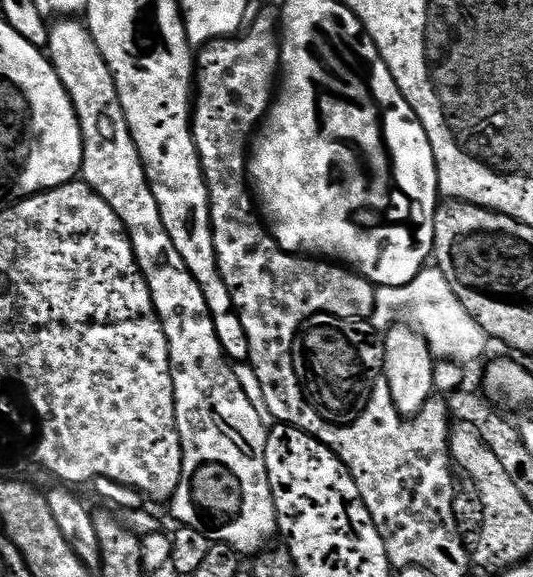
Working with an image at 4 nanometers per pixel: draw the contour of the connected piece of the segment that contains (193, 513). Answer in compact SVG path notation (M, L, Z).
M58 20L49 31L47 56L67 95L73 100L75 115L81 124L83 163L80 180L87 182L110 205L111 211L119 215L135 251L141 274L149 284L157 317L167 335L171 379L177 404L177 430L179 443L183 447L183 475L171 499L173 517L178 521L178 526L203 531L203 535L207 535L210 542L226 544L240 555L260 554L272 542L269 540L273 536L276 538L279 533L275 499L265 462L269 429L259 419L254 404L247 399L223 347L219 347L219 335L215 335L215 323L207 311L207 299L203 299L199 283L195 283L195 279L187 271L187 263L183 263L179 251L175 251L175 243L171 243L171 235L167 235L167 227L163 227L163 215L159 215L159 203L155 203L155 195L149 186L143 159L135 147L135 139L131 139L131 131L119 103L119 91L115 87L111 67L107 59L103 59L103 51L99 51L84 20Z

